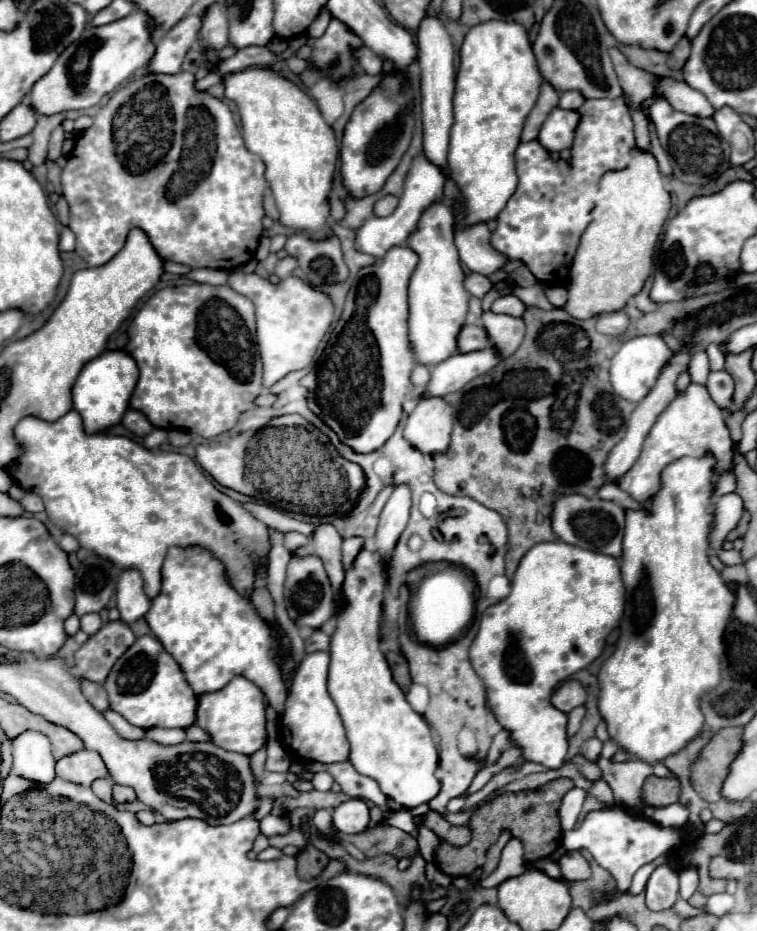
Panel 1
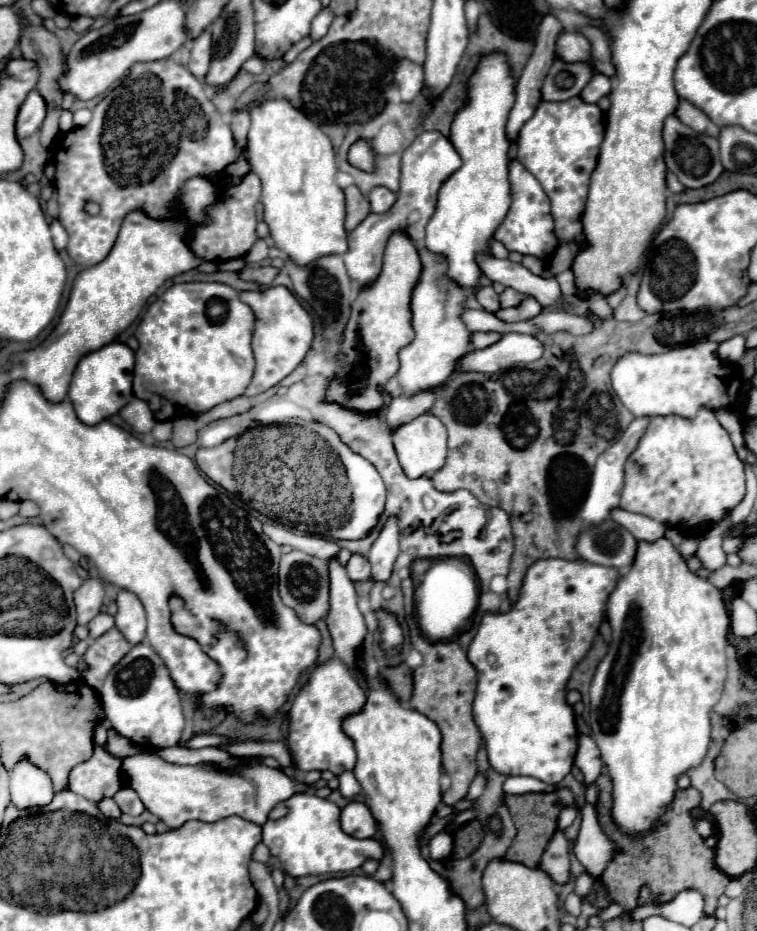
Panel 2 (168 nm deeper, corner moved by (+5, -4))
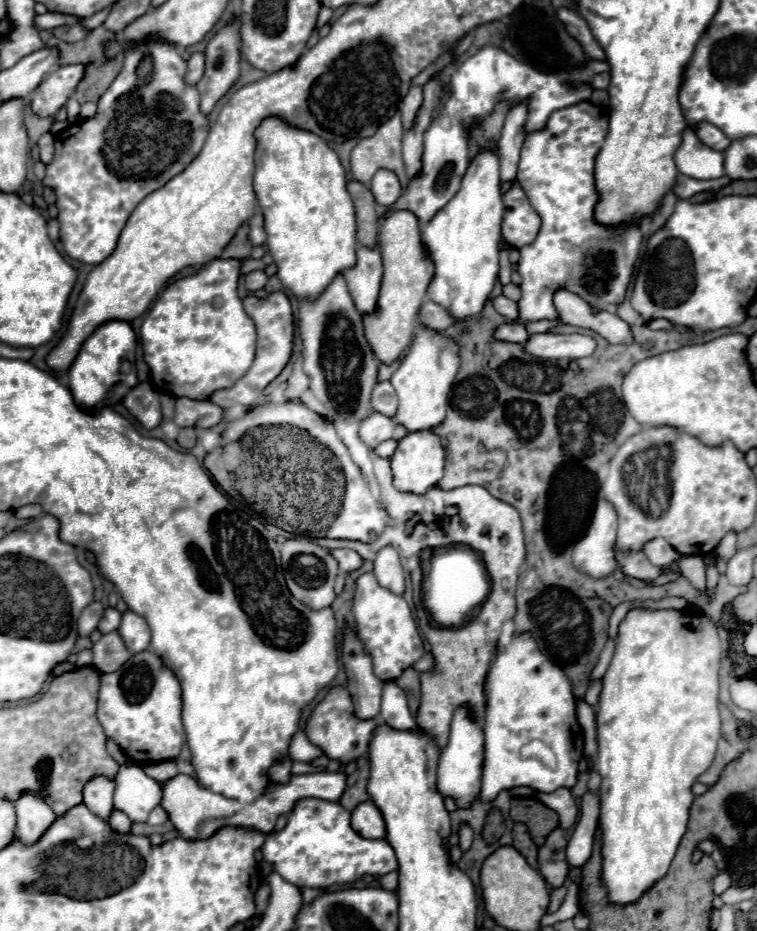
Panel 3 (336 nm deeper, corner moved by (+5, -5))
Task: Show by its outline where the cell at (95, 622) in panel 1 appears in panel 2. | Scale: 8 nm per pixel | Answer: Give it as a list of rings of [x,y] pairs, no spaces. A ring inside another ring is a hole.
[[[98,614],[98,616],[88,624],[88,628],[90,628],[90,638],[98,638],[98,636],[102,636],[104,632],[108,632],[110,628],[114,628],[114,616],[110,616],[110,614]]]

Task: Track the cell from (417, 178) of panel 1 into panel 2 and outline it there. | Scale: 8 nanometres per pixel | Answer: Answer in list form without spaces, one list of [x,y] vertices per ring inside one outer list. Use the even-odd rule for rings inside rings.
[[[422,130],[416,136],[416,140],[404,150],[404,156],[402,156],[400,192],[398,192],[394,206],[382,214],[372,212],[356,230],[352,230],[348,234],[348,254],[344,254],[342,258],[346,264],[348,276],[352,280],[356,280],[360,286],[370,286],[378,278],[378,274],[382,270],[384,246],[396,230],[404,230],[412,240],[424,238],[424,228],[436,210],[438,190],[444,184],[444,180],[460,168],[460,164],[462,164],[462,160],[458,156],[458,152],[454,150],[452,142],[444,134],[440,134],[436,130],[432,130],[432,132]]]

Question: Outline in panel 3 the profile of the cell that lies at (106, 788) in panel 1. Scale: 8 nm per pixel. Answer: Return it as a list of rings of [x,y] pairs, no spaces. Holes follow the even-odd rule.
[[[118,809],[112,811],[112,815],[108,817],[108,823],[110,823],[110,827],[112,827],[114,831],[118,831],[118,833],[130,833],[132,821],[128,819],[128,815],[124,815],[124,813],[118,811]]]

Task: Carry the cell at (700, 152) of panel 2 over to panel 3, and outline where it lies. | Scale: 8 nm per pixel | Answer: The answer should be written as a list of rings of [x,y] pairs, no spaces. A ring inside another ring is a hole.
[[[686,127],[682,133],[682,143],[674,155],[674,161],[682,175],[688,175],[698,181],[724,177],[722,153],[704,145],[690,127]]]

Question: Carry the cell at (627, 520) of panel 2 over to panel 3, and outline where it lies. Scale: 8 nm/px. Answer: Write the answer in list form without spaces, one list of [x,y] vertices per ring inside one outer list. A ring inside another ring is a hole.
[[[650,539],[648,543],[644,543],[644,555],[654,563],[654,565],[660,565],[664,567],[664,574],[673,572],[676,570],[678,559],[680,559],[680,553],[666,541],[666,539]]]

